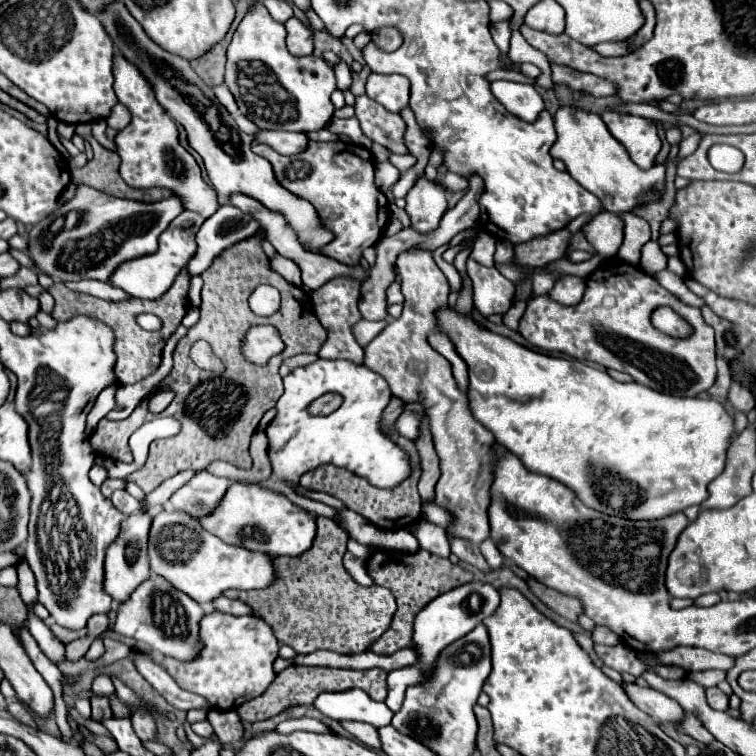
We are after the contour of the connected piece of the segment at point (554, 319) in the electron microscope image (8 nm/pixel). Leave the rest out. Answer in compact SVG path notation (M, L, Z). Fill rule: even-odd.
M619 258L607 260L591 278L587 292L577 306L561 306L549 296L537 296L527 302L527 310L519 324L519 334L533 346L547 350L547 352L563 352L577 360L589 360L597 362L605 368L613 368L619 372L627 372L633 376L635 382L649 386L657 392L673 394L673 396L697 396L705 390L709 390L715 382L715 338L713 328L703 322L701 310L691 308L683 304L679 298L675 298L671 292L665 290L653 276L645 274L637 266L631 266ZM659 306L669 306L673 310L679 310L681 318L685 318L689 324L693 324L693 336L685 340L677 340L671 336L665 336L661 330L653 328L651 324L651 312Z

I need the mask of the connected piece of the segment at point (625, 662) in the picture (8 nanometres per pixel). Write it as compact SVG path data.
M595 644L593 650L603 660L603 664L615 668L617 672L629 672L633 676L641 676L647 670L647 664L637 660L635 658L635 650L625 646L625 644L617 644L617 646Z

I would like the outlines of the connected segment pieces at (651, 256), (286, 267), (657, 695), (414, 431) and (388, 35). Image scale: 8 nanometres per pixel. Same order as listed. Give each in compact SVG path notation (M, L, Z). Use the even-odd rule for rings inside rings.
M650 240L643 246L640 265L648 273L656 273L666 269L667 258L665 258L665 255L661 251L658 242Z
M275 254L275 256L269 258L269 264L271 264L273 272L277 272L294 286L301 287L301 272L299 272L299 268L297 268L297 264L293 260L289 260L289 258L281 256L281 254Z
M621 682L623 690L627 692L629 700L641 708L643 712L647 712L659 726L663 724L677 724L683 718L683 708L669 696L649 688L649 686L637 686L631 682Z
M403 410L403 414L399 416L395 426L401 436L405 436L409 440L417 440L419 432L421 432L421 414L411 412L411 410Z
M377 28L371 32L371 38L385 52L393 52L403 44L403 36L397 28Z

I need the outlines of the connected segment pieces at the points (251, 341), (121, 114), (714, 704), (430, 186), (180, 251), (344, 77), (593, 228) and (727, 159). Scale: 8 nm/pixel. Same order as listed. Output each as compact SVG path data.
M251 326L241 342L243 358L253 366L265 366L273 356L283 352L283 342L273 326Z
M117 104L117 106L111 110L111 116L107 118L107 124L109 124L111 128L115 128L115 130L121 130L121 128L125 128L125 126L129 124L129 120L131 120L131 112L129 112L123 104Z
M717 686L707 688L707 702L715 710L727 710L729 708L729 698Z
M423 174L407 194L407 214L411 216L417 232L431 232L439 226L441 216L447 210L447 194L435 180L427 180Z
M183 212L181 216L177 216L169 228L159 236L159 250L155 254L147 254L141 258L133 258L123 262L111 276L111 284L123 288L125 292L129 292L133 298L145 298L145 300L157 300L159 296L163 296L169 286L173 284L173 280L177 278L177 274L187 266L187 262L195 256L197 252L197 242L195 242L195 234L187 234L187 212Z
M339 62L335 66L335 76L337 76L337 88L341 92L345 92L345 90L351 88L351 70L349 70L349 66L345 62Z
M597 214L583 230L601 256L615 256L623 244L623 220L615 214Z
M713 145L708 151L708 159L711 166L721 172L739 172L743 164L741 152L729 145Z

